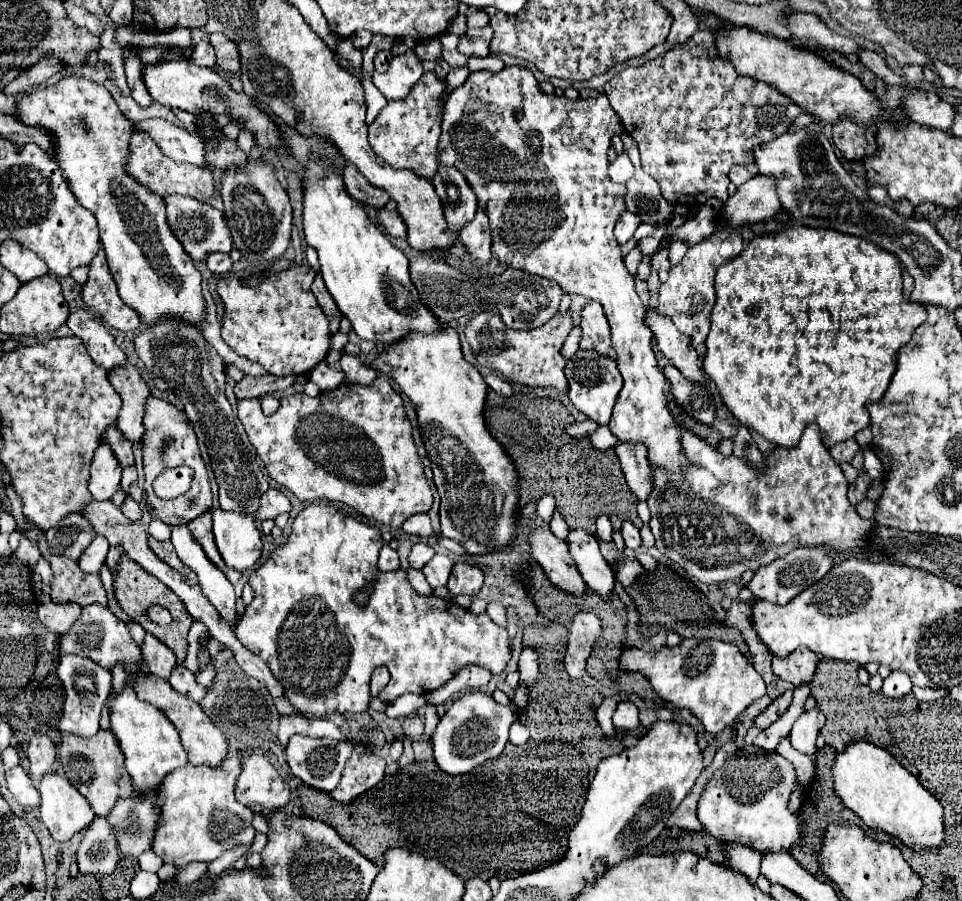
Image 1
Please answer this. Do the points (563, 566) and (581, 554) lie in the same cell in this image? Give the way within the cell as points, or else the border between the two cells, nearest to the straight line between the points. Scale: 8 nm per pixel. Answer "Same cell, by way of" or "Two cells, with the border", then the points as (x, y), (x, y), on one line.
Two cells, with the border (565, 539), (572, 560), (574, 561), (574, 564), (576, 565), (578, 572), (580, 572), (581, 577), (584, 579), (584, 582), (586, 582), (587, 589)

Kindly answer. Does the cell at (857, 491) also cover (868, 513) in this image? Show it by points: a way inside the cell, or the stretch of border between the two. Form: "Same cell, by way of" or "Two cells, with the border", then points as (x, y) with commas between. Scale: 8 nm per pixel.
Two cells, with the border (855, 507), (855, 505), (858, 504), (858, 502), (861, 502), (862, 500), (864, 500), (864, 498), (867, 498)

